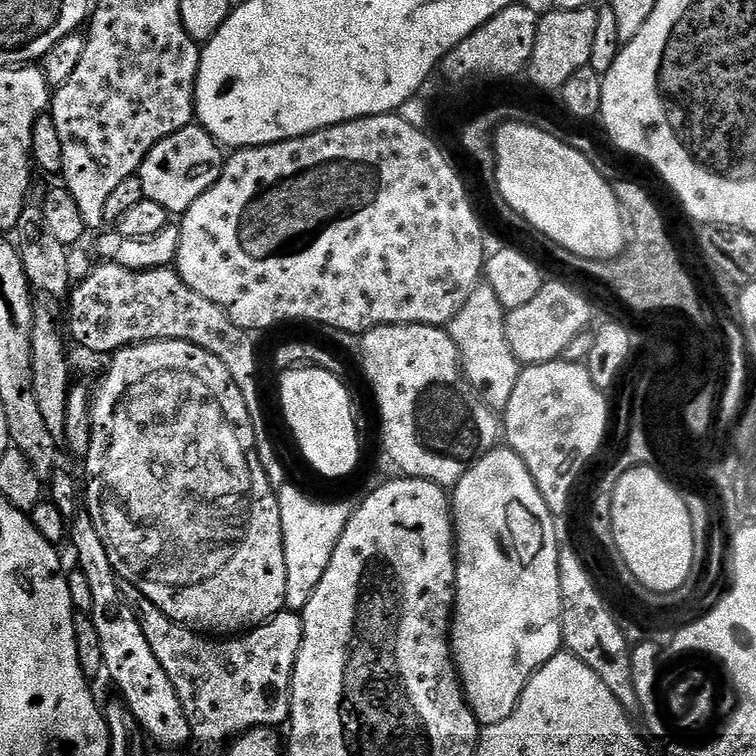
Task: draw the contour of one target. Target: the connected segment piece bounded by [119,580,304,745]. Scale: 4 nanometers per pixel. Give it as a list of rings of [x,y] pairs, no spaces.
[[[120,580],[119,586],[124,600],[140,619],[142,634],[146,634],[146,642],[150,642],[150,650],[154,650],[154,658],[162,662],[162,670],[166,670],[170,682],[174,682],[174,690],[178,690],[178,698],[182,702],[182,710],[186,710],[195,743],[227,745],[241,732],[252,728],[276,728],[291,717],[292,671],[304,637],[303,619],[295,611],[279,612],[273,620],[235,638],[209,638],[162,614],[162,610],[158,610],[158,606],[154,606],[154,602],[150,602],[150,598],[143,596],[130,582]]]

